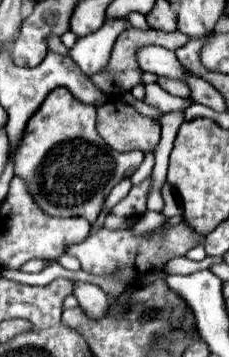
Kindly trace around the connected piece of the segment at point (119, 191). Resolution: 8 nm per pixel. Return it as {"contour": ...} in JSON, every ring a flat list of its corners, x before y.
{"contour":[[129,178,121,180,121,182,113,188,113,192,107,196,103,210,105,210,105,212,111,212,111,210,113,210,113,206,115,206,119,200,123,200,123,198,127,196,127,192,129,192,129,190,131,190,131,182,129,182]]}

